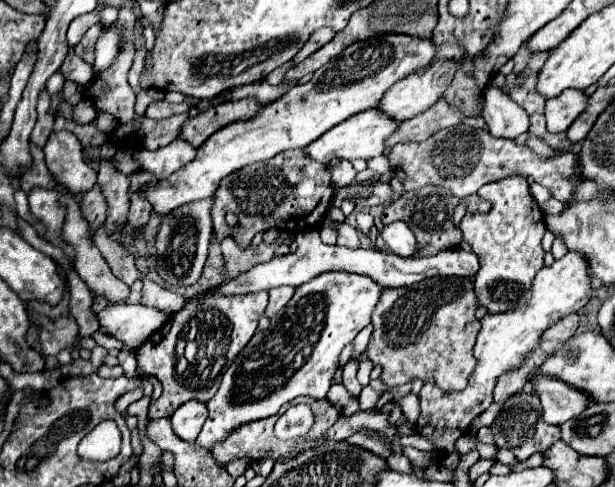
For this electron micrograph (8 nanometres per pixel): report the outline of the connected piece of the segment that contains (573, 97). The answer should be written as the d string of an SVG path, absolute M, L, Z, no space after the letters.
M565 90L557 98L549 98L545 106L547 130L549 132L565 132L573 120L585 110L589 104L589 96L581 90Z

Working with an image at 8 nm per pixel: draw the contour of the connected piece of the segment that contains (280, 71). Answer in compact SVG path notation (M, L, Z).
M293 60L283 64L282 66L276 68L275 70L273 70L273 72L271 72L266 80L267 82L269 82L269 84L271 85L277 85L280 84L286 74L286 72L288 71L288 69L294 65Z

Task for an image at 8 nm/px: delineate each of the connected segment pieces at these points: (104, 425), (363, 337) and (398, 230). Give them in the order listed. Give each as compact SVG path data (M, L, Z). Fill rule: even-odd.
M104 420L79 442L79 456L91 462L109 460L119 453L121 441L121 432L116 423Z
M367 324L357 336L355 336L355 340L353 340L353 346L355 346L355 352L353 352L353 358L357 358L359 360L359 354L367 348L367 344L369 344L369 338L371 338L371 334L373 334L373 326L371 324Z
M405 222L387 224L385 230L381 232L381 240L393 254L399 254L399 256L411 256L413 250L417 248L415 236L409 230L409 226L405 226Z

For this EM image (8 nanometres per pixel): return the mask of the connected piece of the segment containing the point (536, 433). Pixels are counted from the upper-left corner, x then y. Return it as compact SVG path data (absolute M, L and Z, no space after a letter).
M533 394L511 396L505 402L501 414L491 424L491 430L493 430L493 436L495 436L495 444L499 448L511 450L519 460L527 460L535 452L545 452L545 450L549 450L549 446L553 446L555 442L561 440L561 428L543 422L539 398L533 396Z

